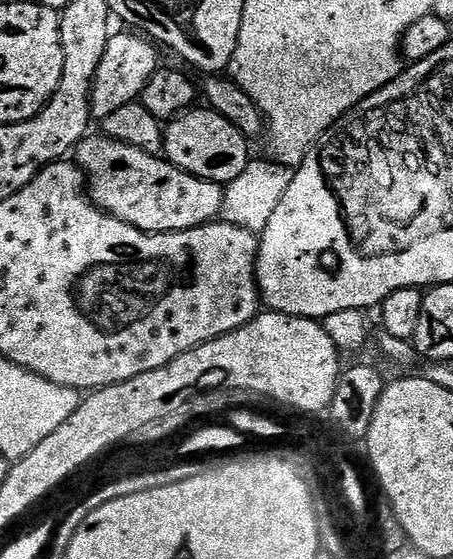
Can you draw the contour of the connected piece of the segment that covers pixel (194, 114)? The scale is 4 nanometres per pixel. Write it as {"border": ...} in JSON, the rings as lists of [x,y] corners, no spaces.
{"border":[[[187,109],[165,124],[165,158],[198,179],[211,179],[213,183],[228,184],[240,177],[240,173],[244,173],[252,158],[252,152],[246,148],[247,136],[242,135],[236,125],[212,110],[194,110]]]}

